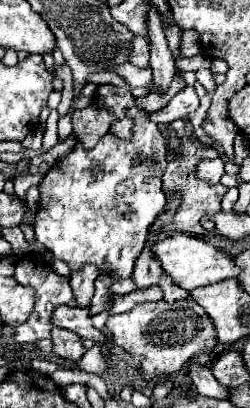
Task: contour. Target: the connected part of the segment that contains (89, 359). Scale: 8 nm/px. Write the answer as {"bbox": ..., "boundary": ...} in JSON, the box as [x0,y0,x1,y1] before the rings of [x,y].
{"bbox":[77,343,108,375],"boundary":[[[96,343],[92,349],[88,349],[84,353],[84,357],[77,363],[79,369],[94,373],[94,375],[102,375],[108,369],[108,365],[106,365],[106,361],[104,361],[104,357],[100,353],[100,347],[102,347],[102,343]]]}

